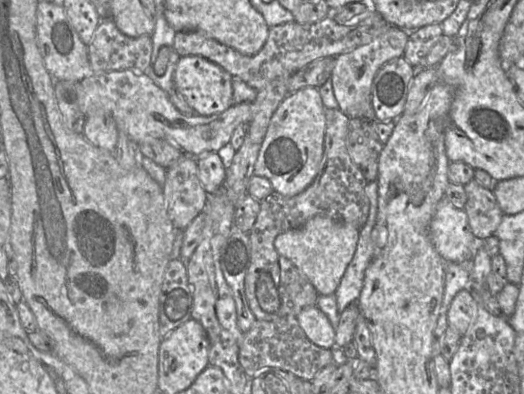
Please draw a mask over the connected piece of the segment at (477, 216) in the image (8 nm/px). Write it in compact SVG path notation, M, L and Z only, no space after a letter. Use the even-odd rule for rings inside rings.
M475 178L464 185L464 189L467 195L464 210L473 235L477 239L492 236L504 216L493 191L483 187Z

